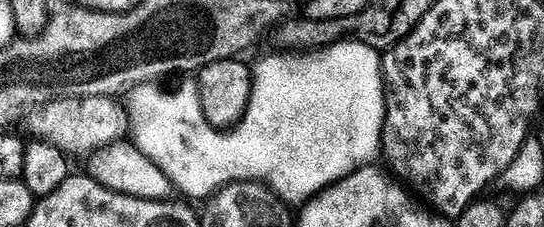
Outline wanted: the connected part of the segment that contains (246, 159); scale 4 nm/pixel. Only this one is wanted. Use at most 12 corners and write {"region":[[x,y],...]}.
{"region":[[344,40],[253,72],[255,144],[199,85],[134,87],[135,147],[192,201],[306,202],[370,165],[387,101]]}

